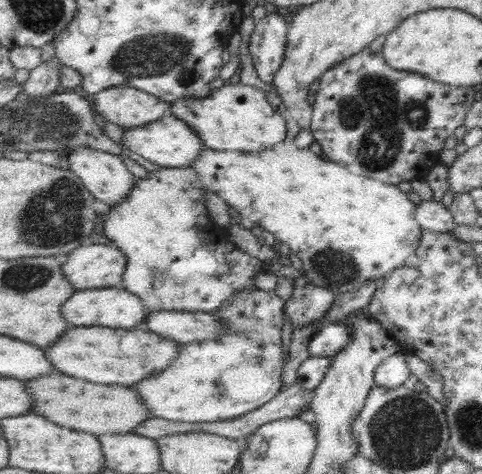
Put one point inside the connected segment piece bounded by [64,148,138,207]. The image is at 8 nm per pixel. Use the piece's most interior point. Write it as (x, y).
(104, 174)

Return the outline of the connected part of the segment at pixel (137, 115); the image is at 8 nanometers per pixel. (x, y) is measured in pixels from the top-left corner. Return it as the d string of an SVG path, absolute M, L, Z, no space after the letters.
M129 86L107 88L93 95L96 110L124 130L163 119L172 108L169 101Z

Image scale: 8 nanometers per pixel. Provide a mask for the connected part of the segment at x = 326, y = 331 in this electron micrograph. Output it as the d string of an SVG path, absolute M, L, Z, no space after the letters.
M347 321L324 324L323 328L311 338L309 351L313 357L333 357L351 342L351 325Z

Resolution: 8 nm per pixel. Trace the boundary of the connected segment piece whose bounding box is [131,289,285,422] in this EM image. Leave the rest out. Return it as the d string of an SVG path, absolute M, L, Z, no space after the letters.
M259 289L235 296L229 300L227 306L215 312L215 315L219 315L229 325L223 336L215 340L181 343L181 352L172 366L141 380L139 384L133 384L131 388L141 393L143 401L151 409L151 416L177 422L224 421L261 408L284 388L284 376L281 375L284 371L283 346L281 346L281 330L285 322L284 308L285 301L274 291L265 292Z

